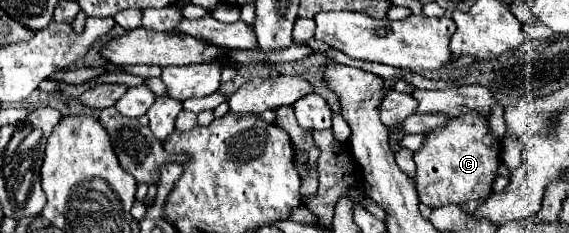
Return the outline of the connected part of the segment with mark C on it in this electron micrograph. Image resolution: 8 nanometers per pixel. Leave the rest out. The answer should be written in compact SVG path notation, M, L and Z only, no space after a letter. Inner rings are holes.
M467 113L455 117L449 125L427 133L425 145L415 153L415 185L419 201L431 209L439 209L449 203L467 203L491 195L491 181L497 175L501 143L491 135L485 117L479 113ZM495 141L495 149L491 145Z

